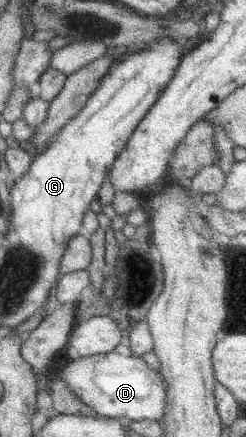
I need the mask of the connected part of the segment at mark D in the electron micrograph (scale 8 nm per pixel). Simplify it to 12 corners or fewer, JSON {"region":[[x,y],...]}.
{"region":[[127,342],[60,379],[98,415],[160,421],[159,370]]}

